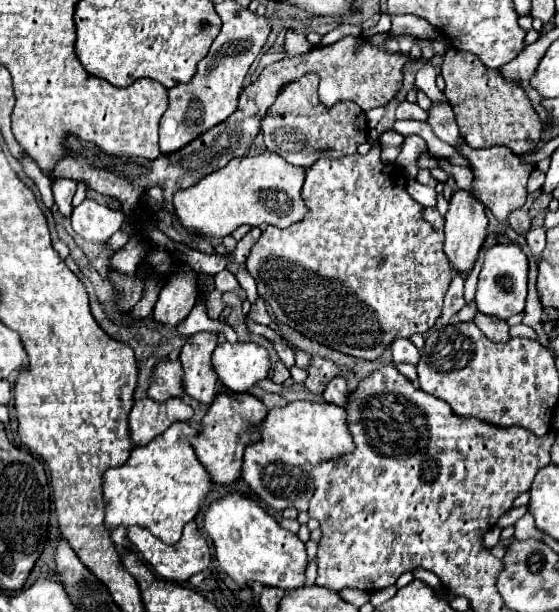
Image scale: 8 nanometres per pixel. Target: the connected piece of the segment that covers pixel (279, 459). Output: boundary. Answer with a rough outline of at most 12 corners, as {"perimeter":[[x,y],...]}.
{"perimeter":[[294,401],[258,423],[242,477],[308,509],[312,465],[352,451],[346,411]]}

